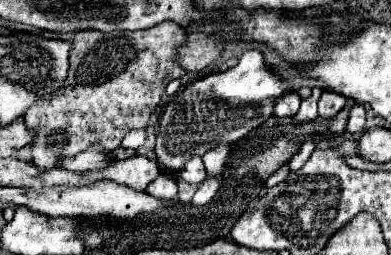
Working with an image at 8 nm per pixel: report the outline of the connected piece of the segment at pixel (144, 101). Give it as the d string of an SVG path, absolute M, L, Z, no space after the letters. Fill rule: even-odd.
M174 22L136 32L78 32L72 40L66 88L24 114L26 128L34 132L30 142L34 168L38 172L60 168L60 158L74 158L94 142L112 152L130 130L146 130L166 84L186 74L178 62L178 50L186 44L186 38L186 30Z

